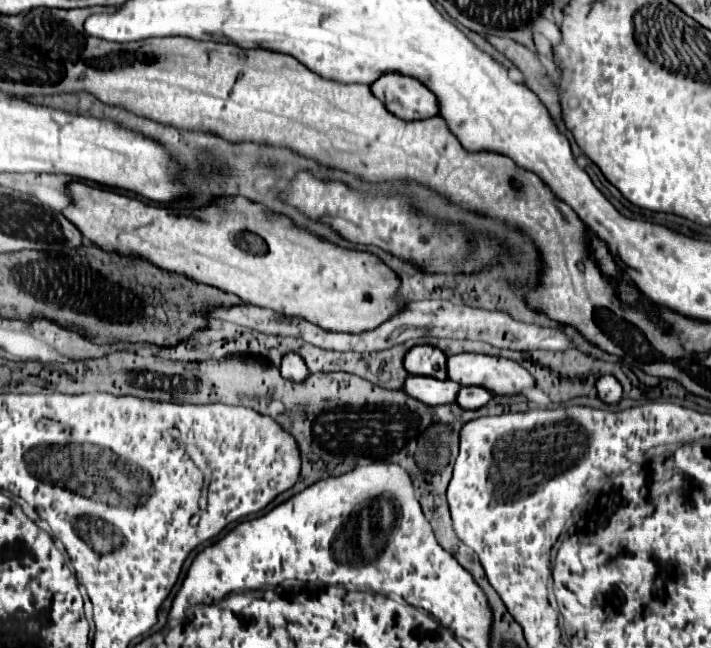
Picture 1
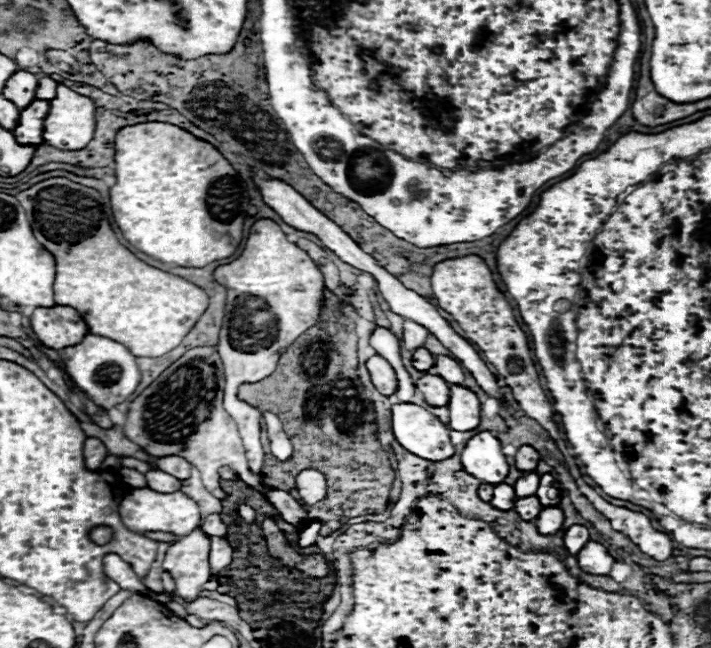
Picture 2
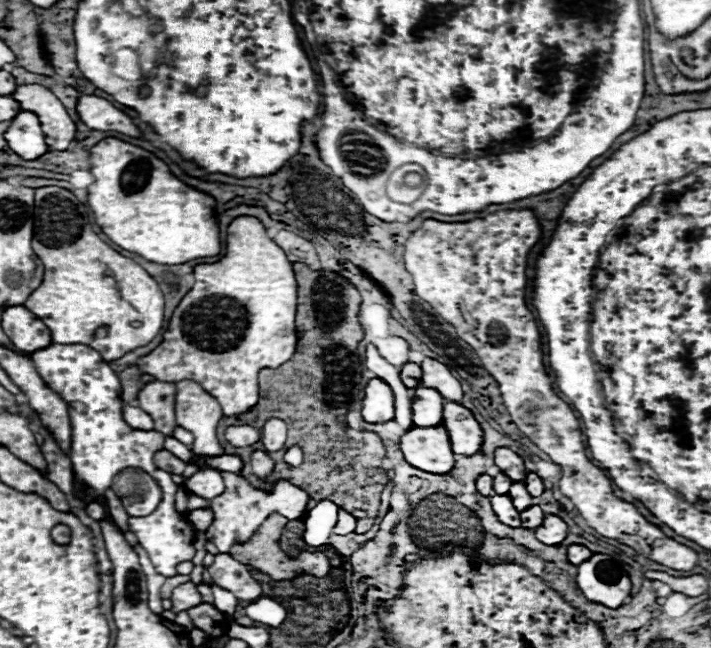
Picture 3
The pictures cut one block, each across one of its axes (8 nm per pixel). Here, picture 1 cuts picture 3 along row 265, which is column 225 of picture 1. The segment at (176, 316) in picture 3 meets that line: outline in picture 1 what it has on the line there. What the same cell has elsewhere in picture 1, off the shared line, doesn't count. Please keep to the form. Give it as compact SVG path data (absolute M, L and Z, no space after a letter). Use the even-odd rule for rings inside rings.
M72 182L70 196L74 200L74 206L64 210L66 218L102 250L148 258L152 264L164 270L186 274L194 278L196 282L216 286L224 292L232 292L248 304L270 308L286 316L308 318L310 322L318 324L324 330L352 332L352 334L372 330L380 326L384 320L388 320L392 314L396 314L396 310L400 310L400 306L392 298L400 286L400 278L376 256L368 252L344 250L330 242L318 240L310 232L290 226L290 222L282 216L268 218L260 204L252 204L246 198L240 198L240 196L222 198L218 204L210 208L192 210L190 214L180 216L180 214L174 214L170 208L152 206L152 204L122 196L122 194L114 194L110 190L88 186L84 182ZM242 232L258 234L266 242L268 252L252 254L252 252L242 250L240 244L236 244L236 238Z

